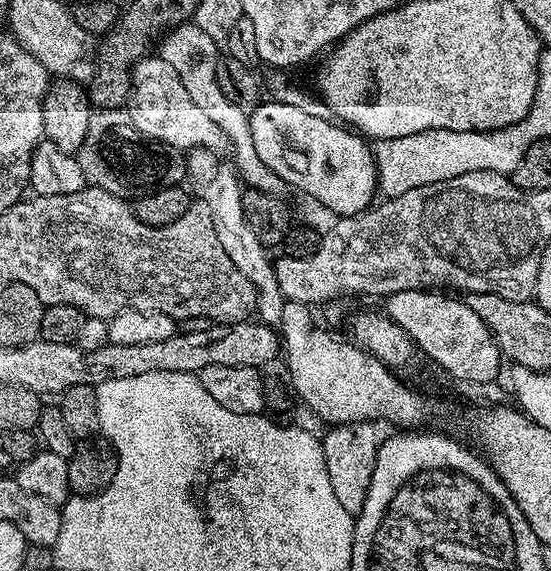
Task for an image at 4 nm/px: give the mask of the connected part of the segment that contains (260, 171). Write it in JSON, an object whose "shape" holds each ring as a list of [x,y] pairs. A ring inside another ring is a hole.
{"shape":[[[192,21],[168,31],[166,35],[162,36],[158,47],[159,58],[169,61],[169,65],[173,65],[173,70],[176,71],[177,77],[181,77],[181,85],[185,85],[189,97],[193,97],[193,101],[207,114],[209,121],[213,121],[213,125],[217,125],[217,129],[221,129],[229,147],[231,143],[231,155],[235,158],[233,167],[238,172],[240,180],[252,191],[264,191],[270,195],[282,196],[285,191],[282,177],[273,173],[273,169],[269,169],[269,165],[265,165],[265,161],[261,161],[261,156],[257,153],[257,145],[253,145],[248,112],[244,111],[242,107],[238,107],[233,101],[229,101],[229,97],[225,97],[225,93],[221,93],[221,85],[217,85],[217,61],[221,54],[221,47],[217,40],[209,37],[209,33],[205,33],[205,29],[201,29]]]}

